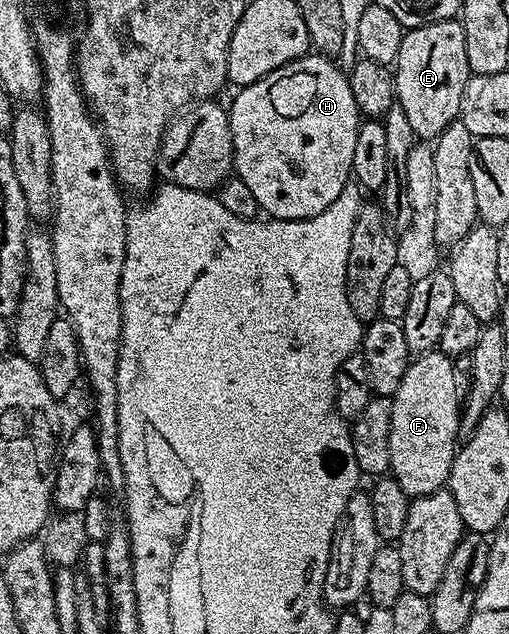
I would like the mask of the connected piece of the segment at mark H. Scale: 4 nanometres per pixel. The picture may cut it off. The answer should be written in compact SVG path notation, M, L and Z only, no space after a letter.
M306 54L295 62L283 66L271 74L267 74L259 82L244 85L238 91L241 93L234 98L233 105L228 105L229 129L233 135L233 167L235 176L247 184L247 188L255 196L258 209L266 217L274 220L306 220L307 218L315 218L315 214L323 214L323 210L327 210L327 206L331 206L331 202L335 202L335 198L339 198L343 186L350 183L353 174L353 159L355 158L355 138L358 130L361 129L363 117L357 110L355 94L351 94L348 75L344 71L340 72L340 70L342 71L328 56Z

